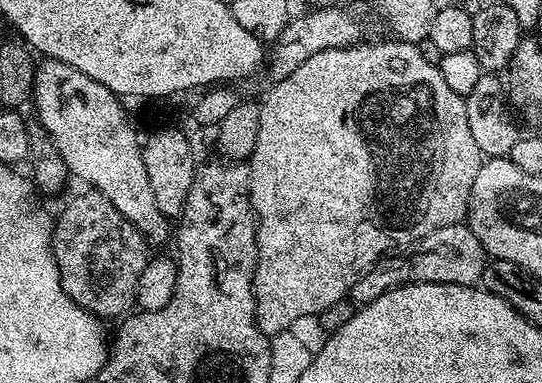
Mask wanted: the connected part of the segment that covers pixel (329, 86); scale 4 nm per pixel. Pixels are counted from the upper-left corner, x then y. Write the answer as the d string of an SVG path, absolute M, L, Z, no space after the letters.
M366 40L359 41L353 46L341 46L340 48L332 48L324 52L316 52L312 56L308 56L308 60L304 60L304 64L300 64L300 68L296 68L288 75L287 78L277 79L273 84L274 87L266 94L266 99L261 99L258 111L260 112L260 132L256 132L256 148L250 153L248 165L250 167L250 202L254 206L254 213L258 224L258 263L256 264L256 272L254 273L254 318L258 322L258 327L266 333L267 336L273 336L289 330L290 326L299 316L320 315L324 312L324 308L329 308L332 304L343 301L349 295L350 290L356 284L356 280L360 280L360 276L366 271L371 270L381 258L393 255L394 238L390 235L390 222L382 214L395 214L398 217L398 242L407 248L413 247L431 234L433 230L439 230L445 226L459 225L467 217L470 209L470 193L472 192L472 180L476 180L476 172L480 172L484 161L483 152L476 146L475 137L468 124L468 108L466 107L466 98L461 94L452 92L452 88L448 88L448 84L444 84L444 76L438 71L437 65L433 61L429 62L424 55L421 54L419 47L413 42L403 42L401 40L389 40L390 42L374 42L369 46Z

